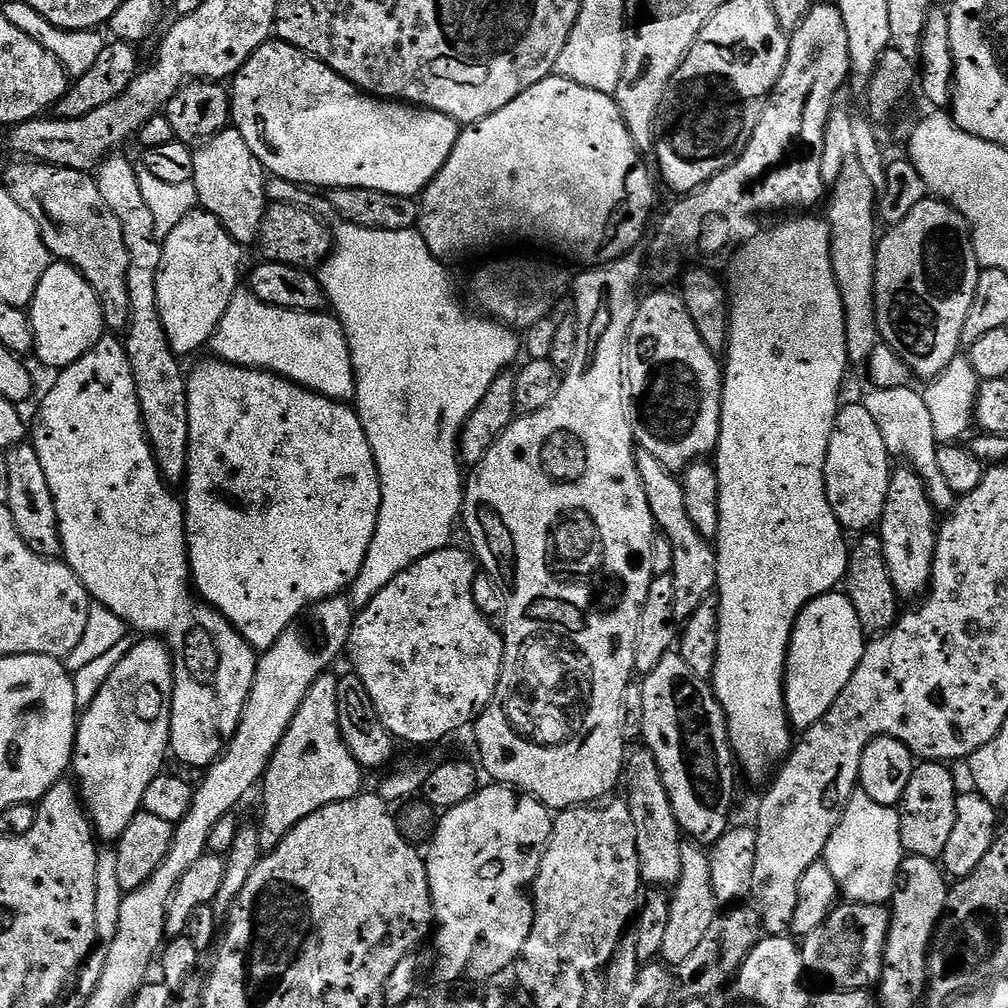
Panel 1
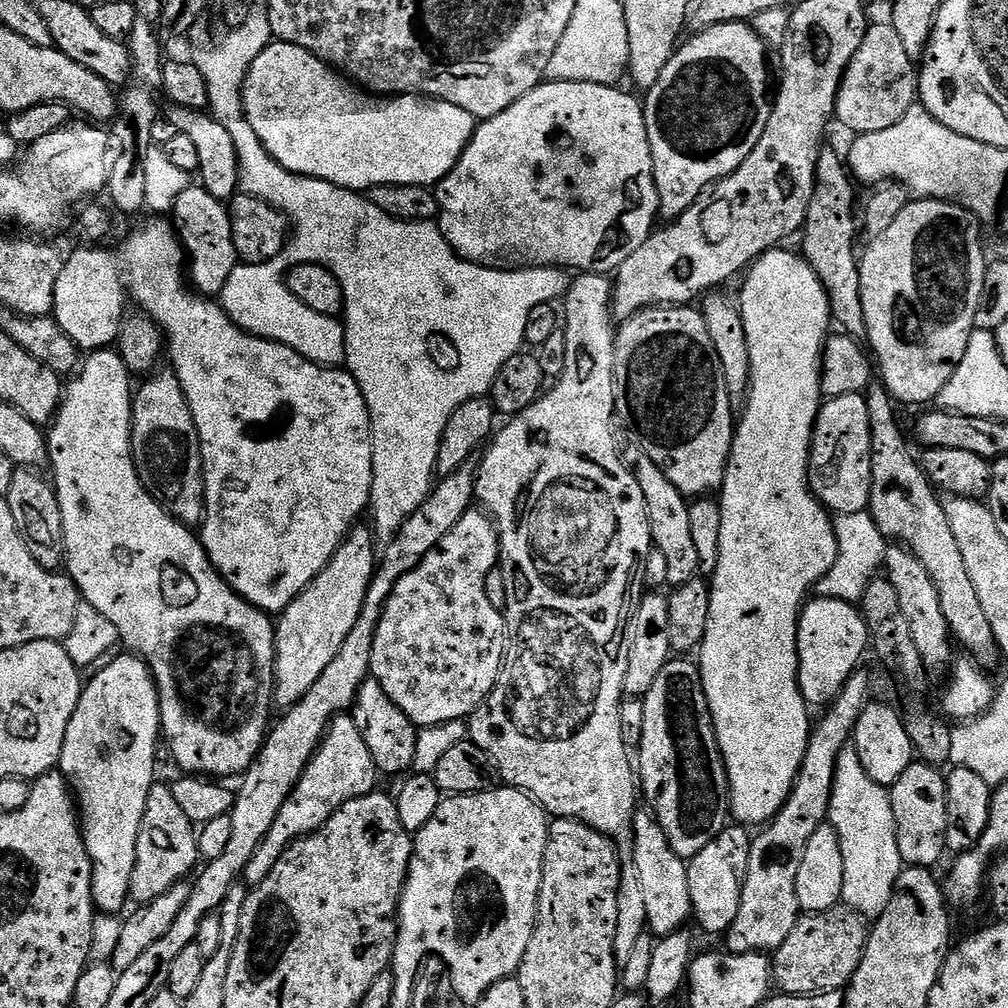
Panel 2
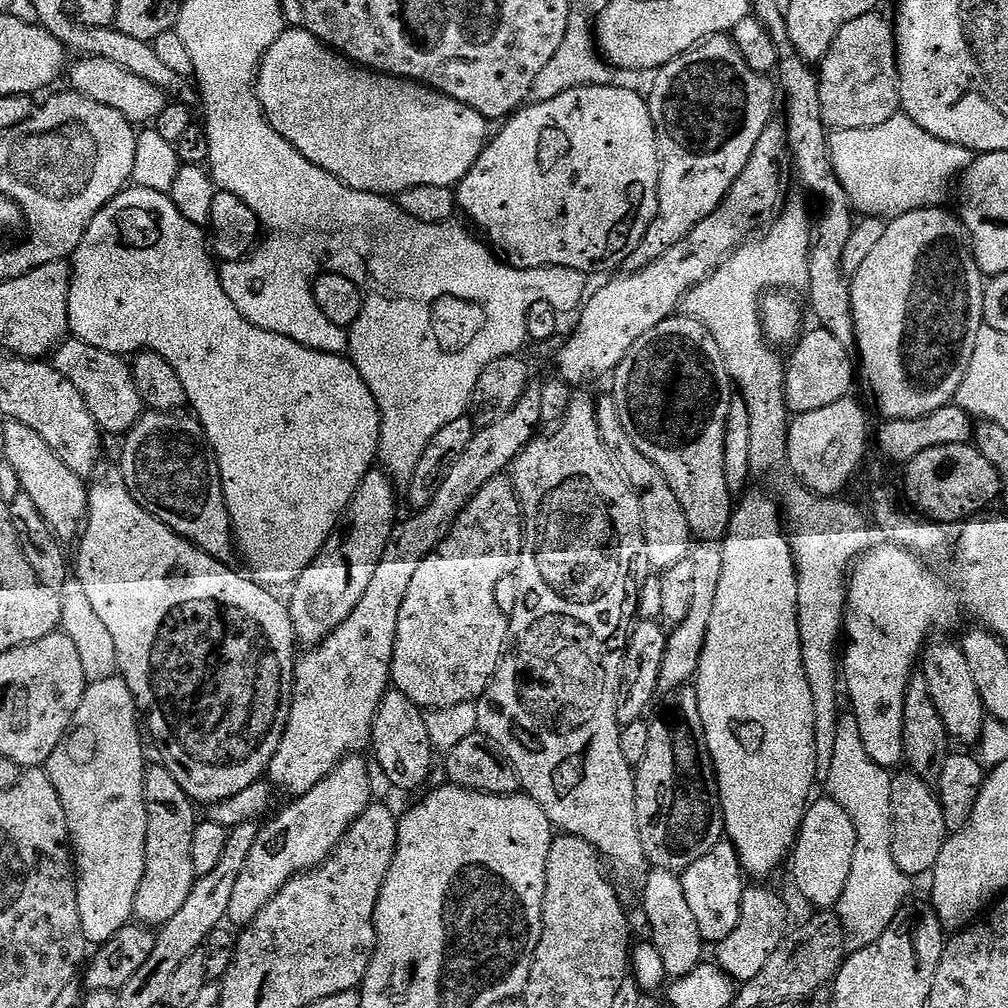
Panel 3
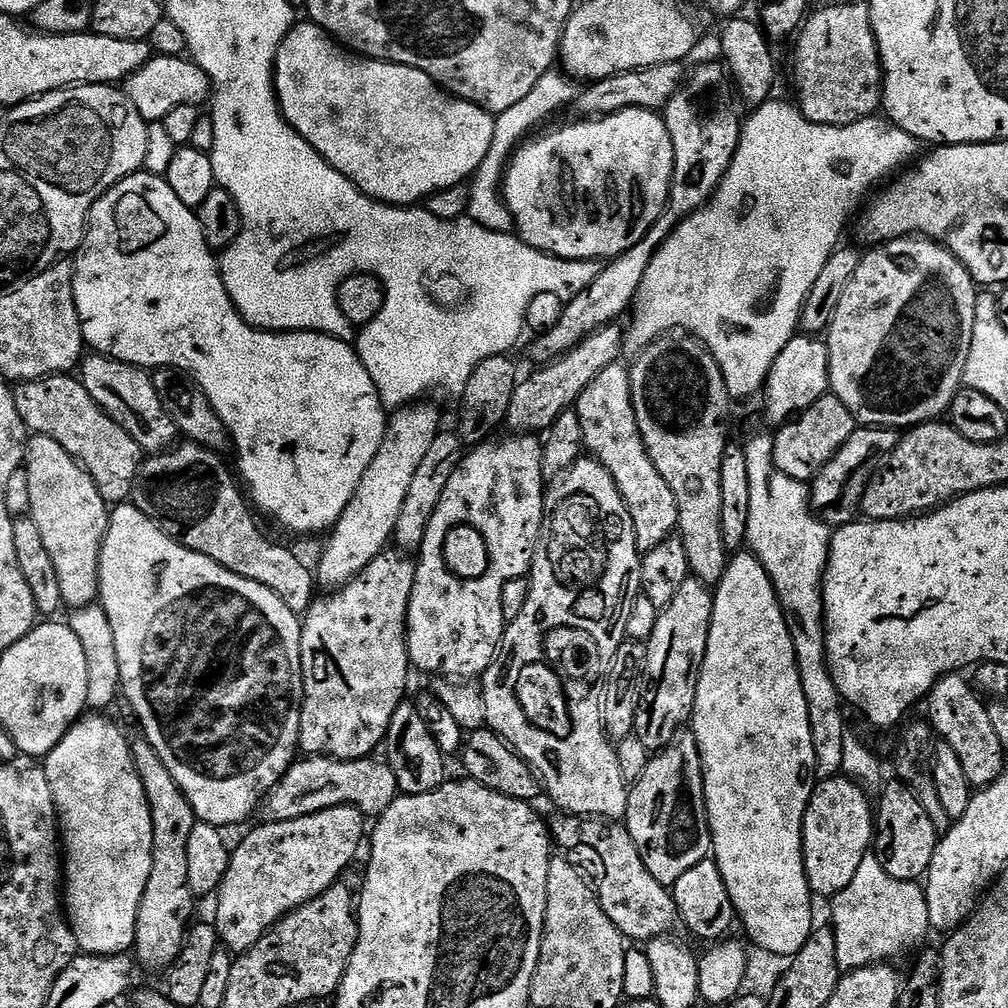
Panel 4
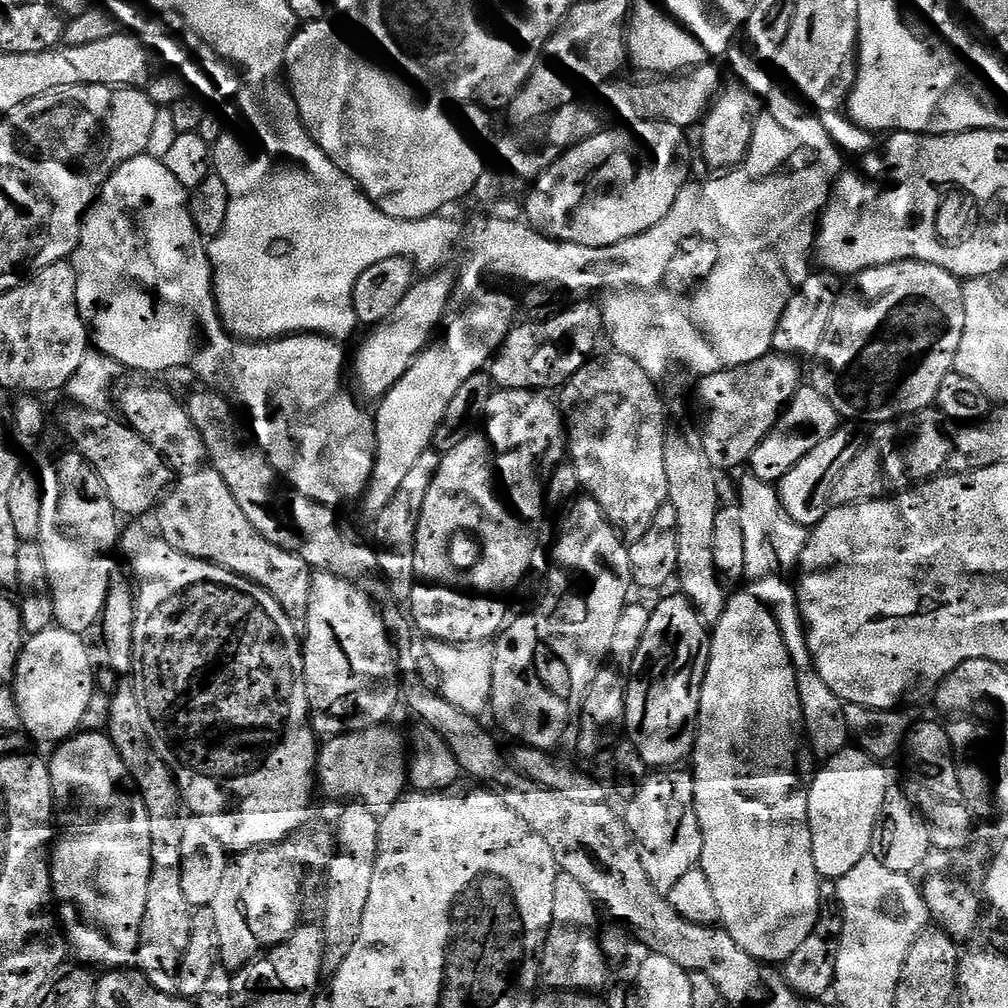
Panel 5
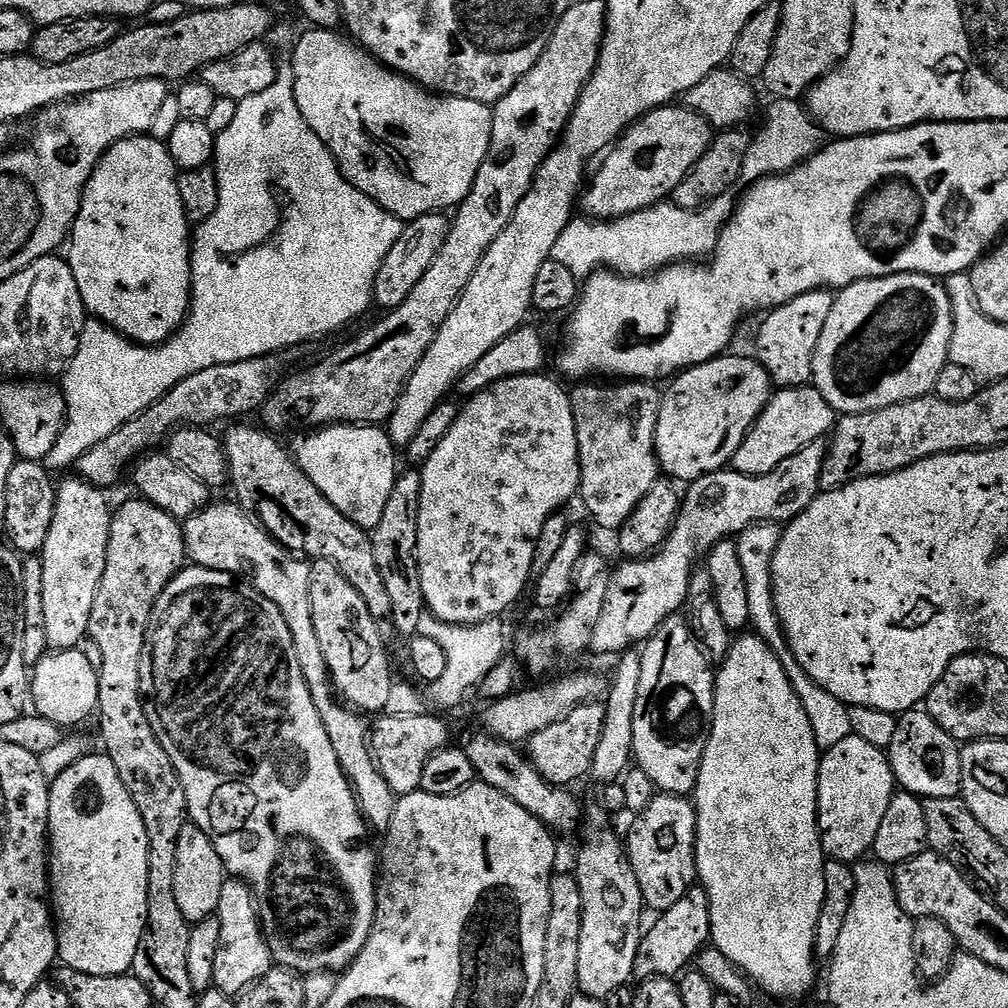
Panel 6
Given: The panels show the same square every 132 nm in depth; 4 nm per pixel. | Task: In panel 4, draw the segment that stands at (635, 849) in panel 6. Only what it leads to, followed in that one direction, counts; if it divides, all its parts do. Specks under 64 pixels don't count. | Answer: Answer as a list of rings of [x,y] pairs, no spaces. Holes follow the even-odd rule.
[[[681,734],[669,748],[662,748],[655,753],[652,761],[646,766],[646,774],[631,785],[628,794],[628,814],[626,827],[630,838],[634,838],[634,846],[638,846],[638,854],[642,854],[642,862],[646,862],[646,870],[658,878],[665,886],[671,886],[691,870],[698,862],[709,859],[712,850],[712,831],[708,821],[708,807],[704,793],[704,767],[696,738],[691,734]]]

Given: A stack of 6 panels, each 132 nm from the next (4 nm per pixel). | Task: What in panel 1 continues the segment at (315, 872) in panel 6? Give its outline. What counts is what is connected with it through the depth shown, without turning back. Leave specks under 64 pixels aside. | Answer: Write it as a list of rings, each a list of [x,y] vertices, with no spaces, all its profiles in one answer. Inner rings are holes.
[[[112,334],[101,336],[100,341],[92,347],[90,352],[78,358],[78,362],[63,369],[57,376],[60,377],[53,382],[52,389],[45,394],[44,401],[40,404],[40,413],[36,416],[36,428],[34,424],[30,432],[30,443],[38,450],[38,458],[42,458],[42,470],[46,470],[46,482],[50,482],[50,490],[54,494],[56,513],[60,519],[60,546],[63,559],[72,567],[74,574],[78,574],[89,597],[99,607],[101,604],[102,607],[109,608],[118,619],[125,620],[132,628],[137,628],[140,634],[147,634],[152,638],[163,638],[166,641],[168,651],[172,653],[172,715],[168,717],[170,752],[173,757],[176,755],[182,763],[189,764],[192,768],[207,769],[224,753],[229,740],[238,730],[238,722],[242,718],[244,707],[250,698],[250,690],[254,686],[257,649],[250,647],[239,630],[218,609],[211,608],[209,604],[199,599],[194,591],[188,571],[188,543],[184,537],[184,506],[179,495],[172,496],[171,490],[168,489],[171,487],[160,475],[156,457],[152,455],[152,445],[148,442],[148,433],[144,431],[144,420],[140,417],[140,399],[136,393],[136,383],[128,361],[125,341]]]

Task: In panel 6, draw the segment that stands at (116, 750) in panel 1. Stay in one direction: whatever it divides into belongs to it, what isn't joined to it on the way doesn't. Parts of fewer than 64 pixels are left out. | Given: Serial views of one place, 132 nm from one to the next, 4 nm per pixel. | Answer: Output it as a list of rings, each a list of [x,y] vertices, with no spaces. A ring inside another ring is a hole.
[[[106,754],[84,756],[74,766],[62,770],[56,780],[51,781],[48,789],[50,794],[50,814],[48,815],[48,835],[50,837],[50,904],[54,909],[56,925],[56,951],[63,967],[73,968],[82,974],[102,974],[103,976],[122,976],[131,969],[134,954],[138,954],[138,946],[148,926],[148,835],[142,822],[142,814],[138,814],[138,806],[126,790],[114,762]]]

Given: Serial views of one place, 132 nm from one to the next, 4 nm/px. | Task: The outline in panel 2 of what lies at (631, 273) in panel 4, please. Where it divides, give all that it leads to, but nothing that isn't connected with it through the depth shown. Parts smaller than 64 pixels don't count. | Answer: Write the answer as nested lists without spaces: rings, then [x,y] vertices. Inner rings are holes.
[[[731,20],[725,24],[711,24],[710,27],[697,31],[697,33],[697,36],[692,36],[689,40],[687,37],[672,53],[670,62],[666,62],[662,74],[658,74],[658,82],[654,82],[654,86],[647,89],[645,96],[648,97],[643,97],[642,100],[644,117],[646,118],[646,134],[652,155],[652,177],[656,183],[656,193],[660,199],[659,215],[668,222],[677,220],[682,213],[690,210],[690,206],[694,206],[697,198],[703,196],[712,185],[726,179],[730,174],[734,174],[734,170],[738,170],[738,166],[742,166],[742,162],[746,162],[746,158],[750,158],[750,150],[754,150],[754,146],[758,146],[758,142],[762,138],[762,130],[766,130],[766,122],[770,122],[770,114],[772,113],[774,60],[773,57],[772,60],[768,57],[769,45],[765,44],[764,40],[752,29],[751,23]]]

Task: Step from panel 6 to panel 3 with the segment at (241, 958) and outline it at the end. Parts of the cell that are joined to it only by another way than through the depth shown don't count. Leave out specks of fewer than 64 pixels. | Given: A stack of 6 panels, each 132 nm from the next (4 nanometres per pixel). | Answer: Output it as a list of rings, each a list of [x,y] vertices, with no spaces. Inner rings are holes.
[[[360,754],[345,757],[329,776],[322,778],[322,782],[318,782],[318,786],[314,786],[304,796],[295,797],[291,801],[292,805],[281,816],[274,817],[265,828],[261,827],[257,831],[256,841],[250,850],[250,858],[246,858],[246,866],[242,866],[242,874],[238,874],[238,882],[230,898],[230,910],[226,917],[229,925],[251,924],[258,913],[280,893],[282,886],[286,886],[288,880],[292,880],[301,872],[309,872],[311,868],[316,868],[332,855],[332,851],[338,847],[340,839],[347,834],[350,825],[368,809],[368,805],[374,800],[372,780],[368,777],[364,758]]]

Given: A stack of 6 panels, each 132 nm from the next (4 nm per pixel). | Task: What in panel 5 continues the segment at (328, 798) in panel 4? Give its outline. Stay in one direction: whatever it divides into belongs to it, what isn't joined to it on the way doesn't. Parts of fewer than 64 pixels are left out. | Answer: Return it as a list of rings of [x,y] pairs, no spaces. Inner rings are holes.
[[[389,726],[367,728],[361,732],[347,732],[341,736],[329,736],[319,745],[316,758],[316,778],[319,791],[325,792],[332,800],[339,802],[359,802],[371,812],[383,814],[389,812],[401,796],[405,795],[408,783],[409,745]]]

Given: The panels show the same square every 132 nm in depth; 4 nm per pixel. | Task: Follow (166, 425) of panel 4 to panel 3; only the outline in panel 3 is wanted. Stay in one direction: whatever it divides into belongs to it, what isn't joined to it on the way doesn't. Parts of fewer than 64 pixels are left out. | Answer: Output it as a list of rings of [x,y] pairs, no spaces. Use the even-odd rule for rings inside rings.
[[[68,338],[56,347],[50,363],[54,370],[58,370],[58,374],[62,374],[62,378],[66,378],[66,382],[74,382],[74,387],[78,394],[82,394],[90,414],[107,435],[109,432],[117,438],[123,437],[145,415],[146,409],[138,394],[138,386],[134,386],[132,381],[131,363],[125,357]]]

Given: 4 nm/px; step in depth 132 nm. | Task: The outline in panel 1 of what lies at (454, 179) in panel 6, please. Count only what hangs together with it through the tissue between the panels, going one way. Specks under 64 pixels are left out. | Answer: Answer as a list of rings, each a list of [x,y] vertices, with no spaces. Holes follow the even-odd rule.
[[[279,38],[269,39],[268,43],[259,48],[249,60],[242,65],[230,84],[230,99],[232,102],[231,123],[246,138],[246,146],[254,150],[254,158],[262,162],[265,169],[273,177],[288,180],[297,186],[309,186],[313,184],[316,188],[331,190],[334,188],[365,188],[366,190],[382,190],[386,194],[398,194],[399,196],[419,197],[428,183],[442,170],[442,166],[450,158],[454,150],[456,140],[461,134],[461,125],[441,112],[432,112],[429,108],[417,108],[407,102],[385,100],[375,96],[369,96],[353,86],[346,78],[342,78],[330,66],[326,66],[320,60],[309,56],[293,44],[288,44]]]

